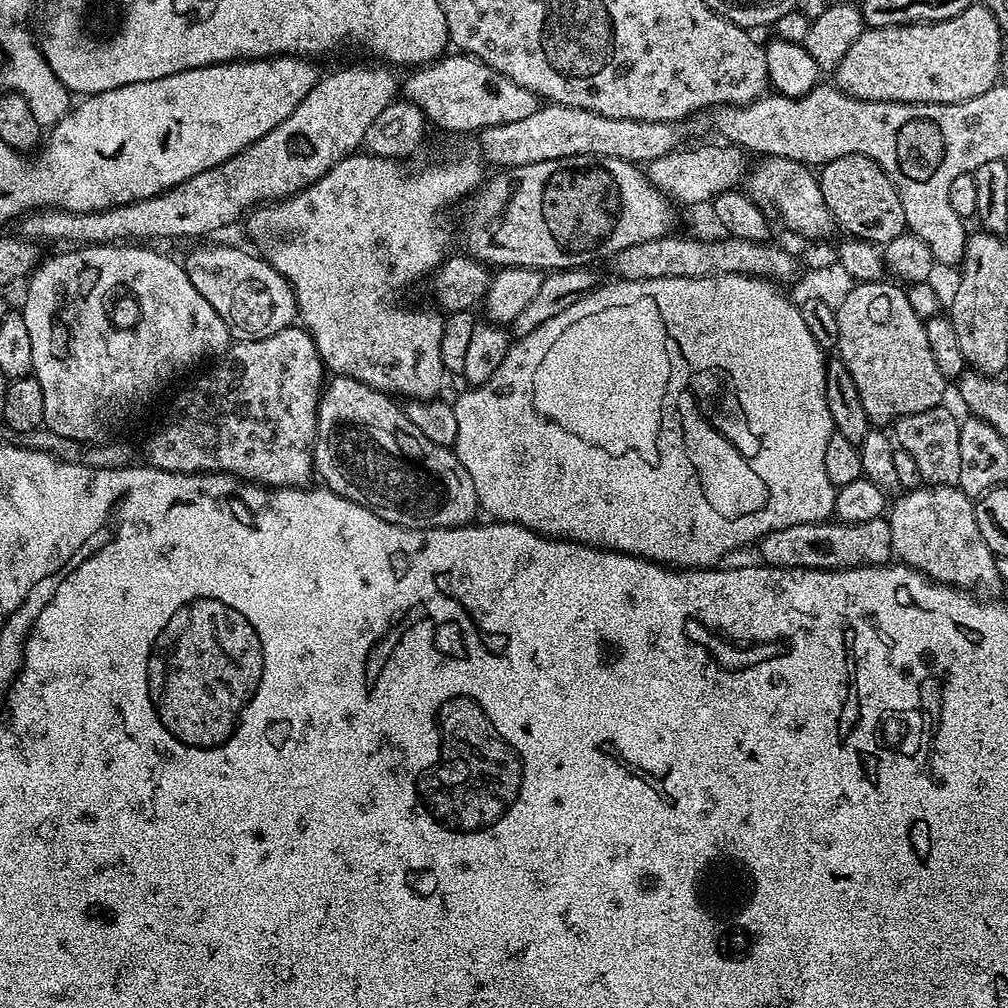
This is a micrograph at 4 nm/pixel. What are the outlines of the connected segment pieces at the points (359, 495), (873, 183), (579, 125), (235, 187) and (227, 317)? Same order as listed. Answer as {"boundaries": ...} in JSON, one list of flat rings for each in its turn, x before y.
{"boundaries":[[[333,375,323,385,320,393,320,405,316,408,316,437,312,443,312,462,315,475,324,479,321,480,323,487,358,506,370,509,374,514,378,514,378,518,382,518,391,524,397,524,403,528,460,528,463,524,473,523,477,519,478,501,474,482,470,478,470,474,466,474,466,466,462,466,462,462,456,456,455,451,446,446,438,446,438,442,430,442,430,438,426,438,426,434,422,434,422,430,418,430,418,426,414,426,414,422,410,422,410,418,404,413,403,407,389,393,374,390,349,376]],[[843,156,832,160,819,169,818,179,830,214,840,228,848,231,845,233,849,237,883,246,890,238,898,238,898,234,906,231,902,202,898,202,888,175,870,158]],[[548,102,534,110,534,114,518,122,506,122,485,128,479,133,478,140,483,159,489,165,497,164,497,169,507,170,571,156,613,156,633,162,647,162,654,158,662,158,662,154,677,147,676,139,680,136,678,129,676,124,670,122,606,118,590,110]],[[383,62,352,64,329,76,321,75,315,86,298,102,294,114,278,122,270,134,258,138,246,150,226,162,170,190,145,200,116,204,97,212,67,212,61,208,41,208,18,221,19,235,37,242,73,240,76,246,109,242,166,240,170,236,208,236,253,208,274,200,284,200,322,178,342,158,353,155,363,145,370,122,386,110,398,96,398,76]],[[216,244,213,248,196,248,188,257,182,260,190,282,194,282,194,290,214,306,214,310,226,322,229,337,237,340,261,340,270,334,278,334,278,330,289,327,297,319,296,295,288,285,288,279,274,266,270,266,264,257,255,251,247,252,244,248,231,248,228,244]]]}

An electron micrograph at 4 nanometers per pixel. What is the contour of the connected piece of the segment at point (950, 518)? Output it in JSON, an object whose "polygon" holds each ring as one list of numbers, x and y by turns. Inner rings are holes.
{"polygon":[[934,484,905,491,893,500,896,501,893,504,891,501,886,519,890,526,892,550,899,563,917,568,922,575,937,584,959,586,965,590,988,588,995,582,998,560,993,556,990,546,986,546,986,541,982,539,982,530,978,530,973,497,965,494,958,486]]}

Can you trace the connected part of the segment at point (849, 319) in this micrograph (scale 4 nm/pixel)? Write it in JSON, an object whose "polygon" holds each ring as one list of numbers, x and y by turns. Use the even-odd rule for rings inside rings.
{"polygon":[[879,279,853,283,849,294,835,309,838,324,835,351,846,370,850,370,854,386,858,386,858,398,862,398,869,421,876,426,888,426,906,414,918,414,922,410,941,407,945,403,946,377,942,370,938,370,938,362,934,362,930,342,926,342,924,320,916,313,914,306,910,306,907,291,903,287,900,289,899,283,880,283]]}

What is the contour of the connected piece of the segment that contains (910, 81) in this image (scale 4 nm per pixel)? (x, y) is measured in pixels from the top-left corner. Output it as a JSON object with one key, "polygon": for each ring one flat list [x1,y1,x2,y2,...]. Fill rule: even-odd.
{"polygon":[[973,2,946,22,903,24,885,28,865,27,864,33,846,50,834,70,835,87,847,96,874,102,910,102,911,104,957,104,978,94,986,94,1001,79,1000,55,1004,52,1004,36,1000,23,987,3]]}

